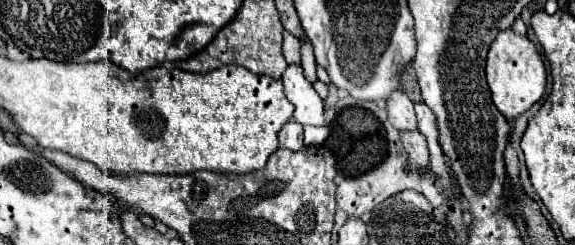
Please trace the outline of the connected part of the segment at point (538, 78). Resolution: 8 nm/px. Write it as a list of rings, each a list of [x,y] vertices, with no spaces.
[[[508,29],[508,31],[500,31],[490,45],[486,59],[486,81],[492,93],[492,103],[496,105],[496,109],[500,109],[500,113],[508,121],[512,121],[524,111],[528,111],[544,95],[546,69],[538,49],[528,41],[528,37],[516,35],[512,33],[512,29]]]

